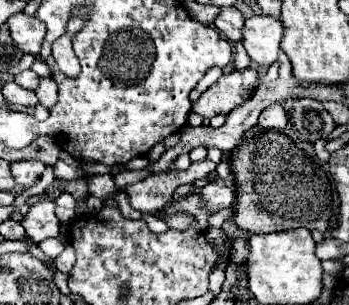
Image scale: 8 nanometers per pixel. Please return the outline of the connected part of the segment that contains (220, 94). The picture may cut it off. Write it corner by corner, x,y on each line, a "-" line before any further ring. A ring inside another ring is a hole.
254,69
230,71
222,75
212,87
208,87
200,99
194,103
194,113
198,115
218,115
230,113
234,107
244,103
250,97
258,73

